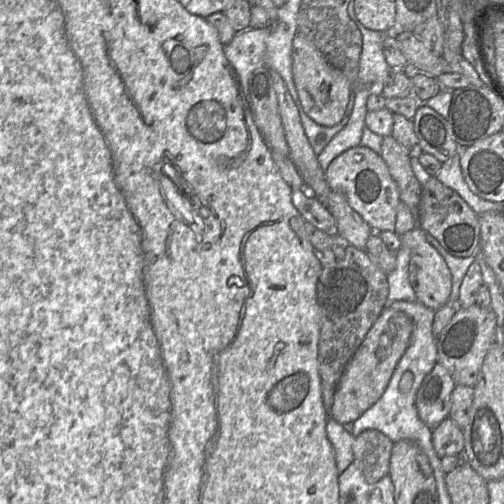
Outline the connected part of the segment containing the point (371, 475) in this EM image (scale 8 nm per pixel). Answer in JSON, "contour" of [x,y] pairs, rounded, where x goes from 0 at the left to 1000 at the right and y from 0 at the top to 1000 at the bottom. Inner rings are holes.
{"contour":[[[744,851],[724,853],[704,867],[702,917],[730,958],[740,960],[772,942],[780,881],[774,869]]]}

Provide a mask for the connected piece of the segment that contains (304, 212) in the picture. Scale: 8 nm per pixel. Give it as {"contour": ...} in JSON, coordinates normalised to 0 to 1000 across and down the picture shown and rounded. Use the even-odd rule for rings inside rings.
{"contour":[[[579,375],[579,401],[607,440],[621,444],[655,468],[671,466],[663,431],[609,375]]]}

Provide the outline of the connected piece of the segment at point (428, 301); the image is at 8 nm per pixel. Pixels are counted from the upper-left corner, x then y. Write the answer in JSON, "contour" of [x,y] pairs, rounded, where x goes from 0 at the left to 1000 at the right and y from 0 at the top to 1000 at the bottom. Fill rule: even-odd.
{"contour":[[[825,448],[796,466],[794,478],[796,488],[815,498],[810,554],[827,595],[869,615],[893,591],[897,548],[881,512],[847,478],[845,464],[843,456]]]}

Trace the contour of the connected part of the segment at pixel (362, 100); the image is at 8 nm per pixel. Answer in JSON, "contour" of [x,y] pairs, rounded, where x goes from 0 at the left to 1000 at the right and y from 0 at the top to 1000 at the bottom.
{"contour":[[[740,151],[740,163],[736,163],[736,169],[742,171],[740,177],[732,175],[732,167],[724,167],[724,179],[714,187],[710,181],[700,183],[704,185],[702,214],[688,248],[629,308],[631,321],[643,339],[677,304],[714,288],[720,258],[726,252],[728,196],[734,188],[758,187],[760,175],[754,175],[758,159],[760,153]]]}

